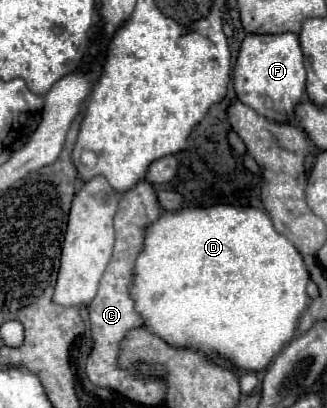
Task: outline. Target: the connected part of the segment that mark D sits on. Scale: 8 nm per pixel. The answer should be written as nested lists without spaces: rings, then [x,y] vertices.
[[[215,205],[215,207],[205,207],[205,209],[189,207],[189,209],[179,211],[177,215],[175,213],[161,215],[147,229],[145,249],[143,249],[141,257],[137,257],[137,265],[135,265],[135,273],[133,273],[133,299],[135,299],[137,311],[145,317],[145,327],[151,333],[165,337],[165,341],[173,341],[173,345],[197,345],[197,349],[201,349],[209,355],[211,353],[225,355],[241,369],[261,371],[269,365],[273,355],[277,355],[283,349],[285,341],[287,343],[291,341],[295,327],[297,327],[297,319],[307,305],[307,291],[305,291],[307,281],[309,281],[309,273],[303,263],[303,257],[297,253],[297,249],[293,247],[293,243],[287,237],[279,235],[273,229],[273,223],[265,211],[259,211],[253,207],[231,207],[231,205]]]

